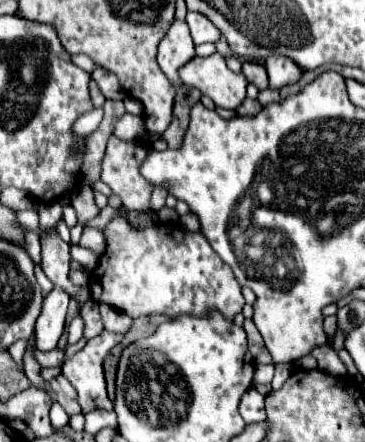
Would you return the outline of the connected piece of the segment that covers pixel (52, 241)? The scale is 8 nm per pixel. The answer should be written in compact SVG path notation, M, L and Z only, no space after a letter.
M50 233L50 235L42 237L42 271L56 287L60 287L64 293L68 293L68 297L74 299L78 303L78 307L82 307L86 301L90 301L88 287L78 287L68 279L70 245L64 243L58 233Z

